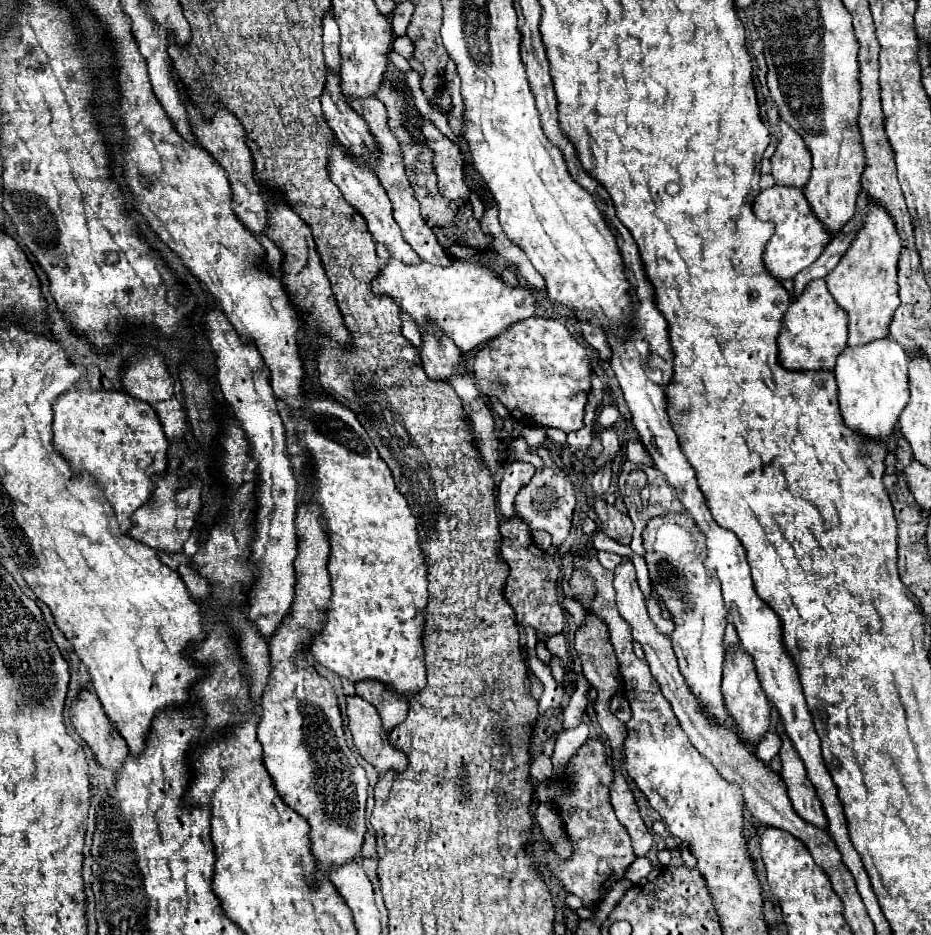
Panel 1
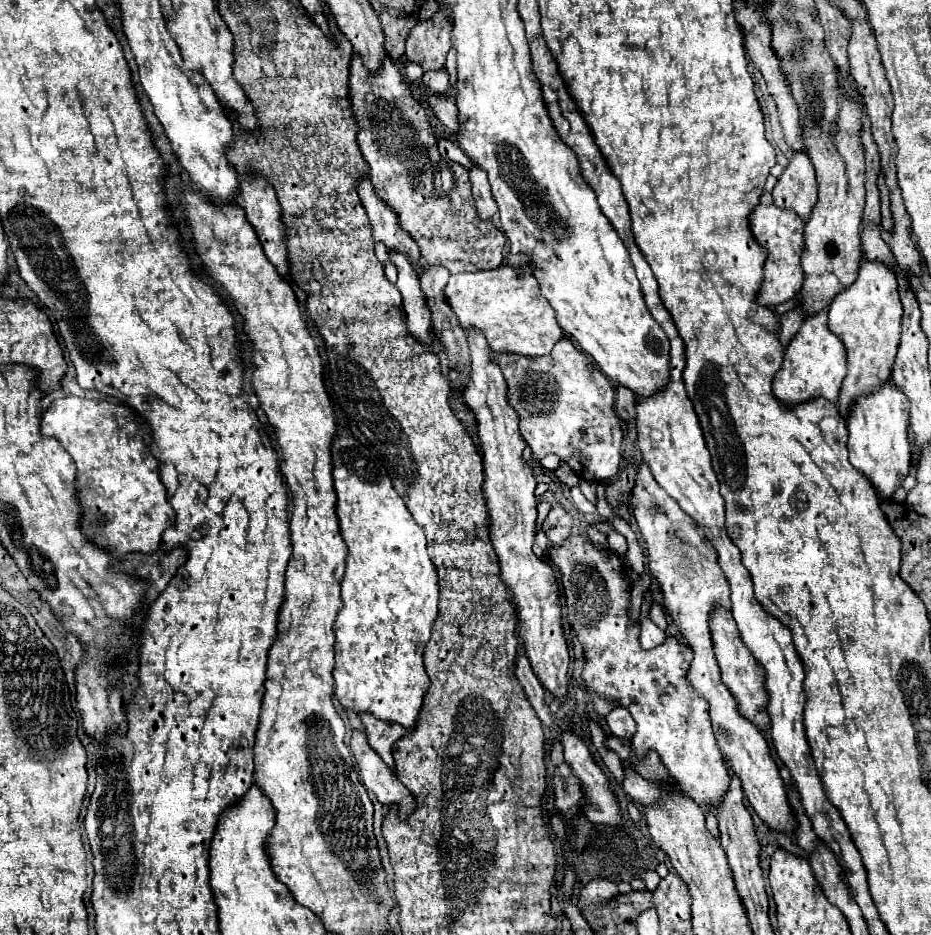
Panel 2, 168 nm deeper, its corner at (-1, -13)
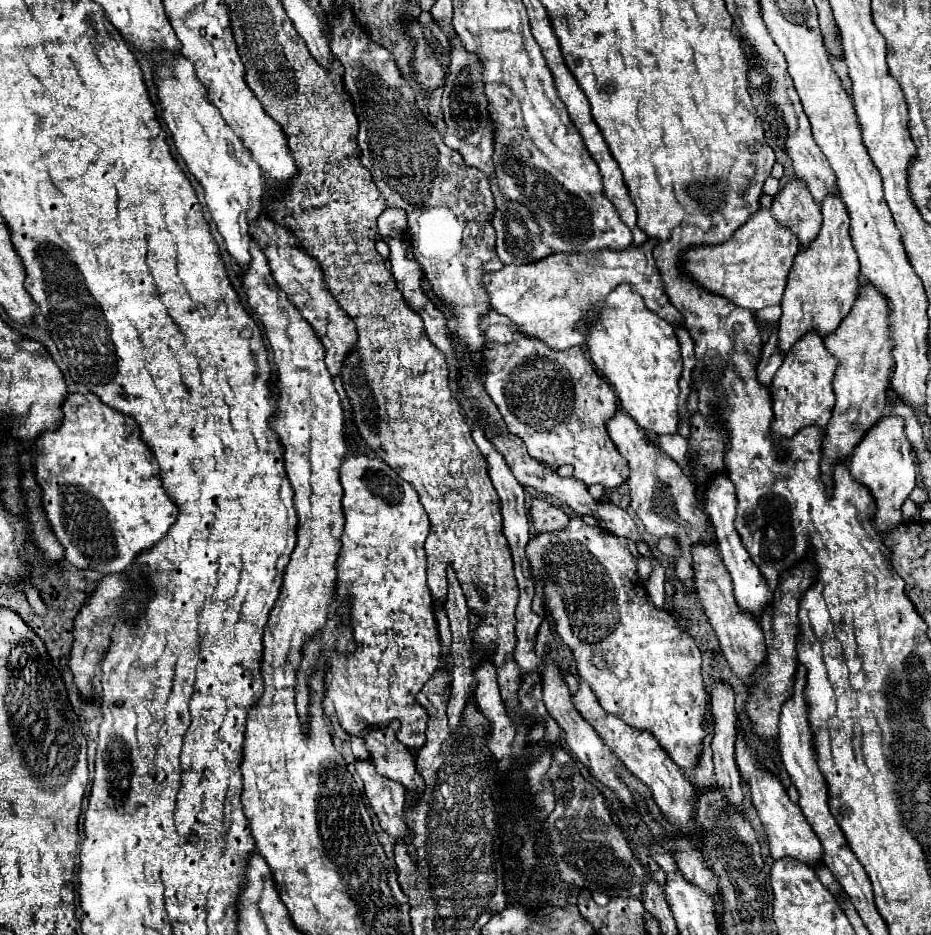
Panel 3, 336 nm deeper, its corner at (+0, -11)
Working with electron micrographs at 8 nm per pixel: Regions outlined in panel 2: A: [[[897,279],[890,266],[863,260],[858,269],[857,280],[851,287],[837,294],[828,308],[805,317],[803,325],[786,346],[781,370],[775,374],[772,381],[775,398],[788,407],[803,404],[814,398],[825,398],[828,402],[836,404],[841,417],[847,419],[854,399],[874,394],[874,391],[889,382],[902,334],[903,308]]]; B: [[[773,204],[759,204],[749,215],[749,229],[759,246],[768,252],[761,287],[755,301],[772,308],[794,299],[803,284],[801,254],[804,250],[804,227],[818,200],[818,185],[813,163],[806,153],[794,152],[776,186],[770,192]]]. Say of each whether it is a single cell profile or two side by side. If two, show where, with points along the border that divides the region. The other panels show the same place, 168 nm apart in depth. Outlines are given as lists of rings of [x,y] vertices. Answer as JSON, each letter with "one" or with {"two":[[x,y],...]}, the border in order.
{"A":{"two":[[828,308],[828,329],[842,343],[845,353],[846,372],[838,391],[837,405]]},"B":{"two":[[772,204],[776,207],[792,209],[805,221]]}}

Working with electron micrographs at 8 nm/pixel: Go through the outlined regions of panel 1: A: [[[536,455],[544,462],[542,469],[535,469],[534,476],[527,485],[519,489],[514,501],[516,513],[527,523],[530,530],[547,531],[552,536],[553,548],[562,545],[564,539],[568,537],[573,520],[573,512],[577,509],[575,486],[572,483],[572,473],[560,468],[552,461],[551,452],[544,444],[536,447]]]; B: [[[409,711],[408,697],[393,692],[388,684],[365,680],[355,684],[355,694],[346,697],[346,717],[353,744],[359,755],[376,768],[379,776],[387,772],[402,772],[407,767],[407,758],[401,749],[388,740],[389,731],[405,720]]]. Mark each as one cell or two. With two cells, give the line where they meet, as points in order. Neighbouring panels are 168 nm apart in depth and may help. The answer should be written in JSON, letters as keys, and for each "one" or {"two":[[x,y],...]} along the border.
{"A":"one","B":{"two":[[355,694],[367,700],[375,708],[379,715],[380,723],[388,732]]}}

